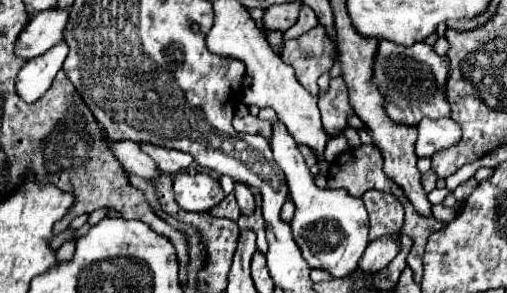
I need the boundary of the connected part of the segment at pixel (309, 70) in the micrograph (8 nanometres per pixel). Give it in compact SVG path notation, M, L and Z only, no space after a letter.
M323 25L313 27L297 39L285 41L283 61L295 69L297 81L311 93L317 95L317 79L331 69L335 59L335 41L327 35Z

